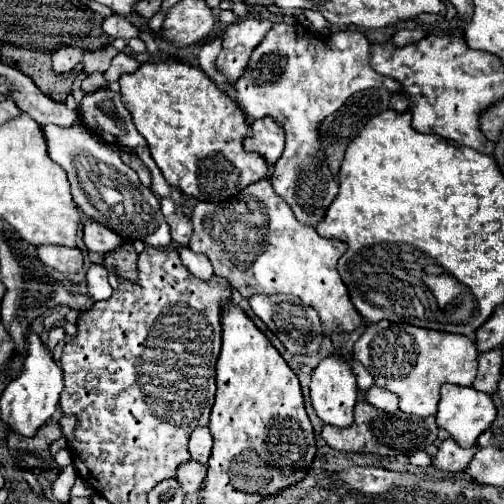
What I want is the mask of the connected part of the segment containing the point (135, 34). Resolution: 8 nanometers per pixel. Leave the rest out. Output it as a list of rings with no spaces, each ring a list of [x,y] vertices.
[[[111,14],[109,18],[105,18],[103,30],[113,38],[125,38],[125,40],[139,38],[139,30],[127,18],[123,18],[119,14]]]

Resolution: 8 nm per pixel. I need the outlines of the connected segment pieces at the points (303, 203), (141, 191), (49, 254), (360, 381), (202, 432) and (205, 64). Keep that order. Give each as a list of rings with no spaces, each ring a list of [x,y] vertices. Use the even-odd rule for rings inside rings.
[[[277,22],[273,24],[269,36],[265,36],[263,42],[253,50],[243,76],[239,76],[239,80],[231,84],[235,90],[235,100],[241,106],[241,110],[247,114],[247,118],[257,120],[257,118],[271,116],[283,126],[287,142],[281,158],[275,162],[275,174],[271,178],[271,186],[291,206],[297,220],[309,226],[317,226],[317,222],[325,216],[339,188],[337,178],[331,176],[319,146],[317,130],[321,120],[333,114],[337,108],[341,108],[341,104],[359,90],[367,90],[367,88],[389,88],[391,92],[399,90],[399,84],[395,80],[385,78],[371,68],[371,50],[373,50],[373,42],[361,30],[339,30],[333,32],[331,36],[319,36],[313,32],[307,34],[297,24],[289,26],[285,22]]]
[[[55,124],[43,126],[47,136],[49,156],[65,168],[71,182],[71,192],[77,206],[95,222],[111,228],[129,242],[141,240],[147,246],[169,246],[169,226],[161,214],[157,196],[139,182],[135,170],[123,164],[119,148],[99,140],[93,132],[79,126],[61,128]]]
[[[39,246],[37,256],[43,264],[47,264],[59,272],[77,272],[83,268],[83,254],[79,248]]]
[[[355,360],[351,362],[353,370],[357,372],[357,386],[359,386],[359,392],[367,392],[375,382],[373,382],[373,376],[367,372],[367,368],[363,368],[363,364],[355,364]]]
[[[195,428],[191,432],[191,440],[189,440],[189,448],[191,448],[191,458],[201,462],[201,464],[207,464],[207,460],[211,458],[211,448],[213,448],[213,438],[211,438],[211,432],[209,428]]]
[[[214,37],[207,40],[199,53],[199,66],[201,69],[217,84],[217,86],[223,91],[224,94],[228,95],[227,88],[228,83],[224,75],[219,72],[215,65],[217,55],[222,50],[222,39]]]

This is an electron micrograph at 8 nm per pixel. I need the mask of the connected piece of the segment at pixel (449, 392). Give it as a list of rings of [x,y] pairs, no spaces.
[[[443,384],[441,388],[441,402],[439,410],[435,414],[437,426],[447,430],[463,448],[475,446],[477,438],[493,424],[497,416],[497,408],[493,404],[493,398],[485,392],[475,390],[473,386],[457,386],[457,384]]]

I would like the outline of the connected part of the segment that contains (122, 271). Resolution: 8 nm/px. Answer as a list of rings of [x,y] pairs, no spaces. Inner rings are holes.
[[[125,244],[123,248],[117,248],[115,252],[105,254],[105,262],[103,266],[107,270],[111,270],[115,276],[129,280],[129,282],[137,282],[137,252],[133,248],[133,244]]]

